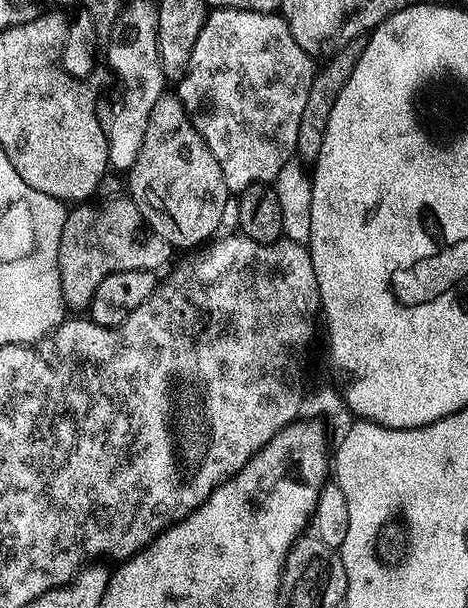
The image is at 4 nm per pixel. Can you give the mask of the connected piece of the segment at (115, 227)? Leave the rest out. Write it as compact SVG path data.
M102 198L95 202L82 202L71 207L66 214L64 230L60 230L60 250L58 251L58 269L62 296L66 300L67 309L89 309L92 294L96 294L96 286L108 278L108 274L116 274L124 270L148 270L154 272L166 264L172 253L172 246L150 229L140 210L129 198Z

